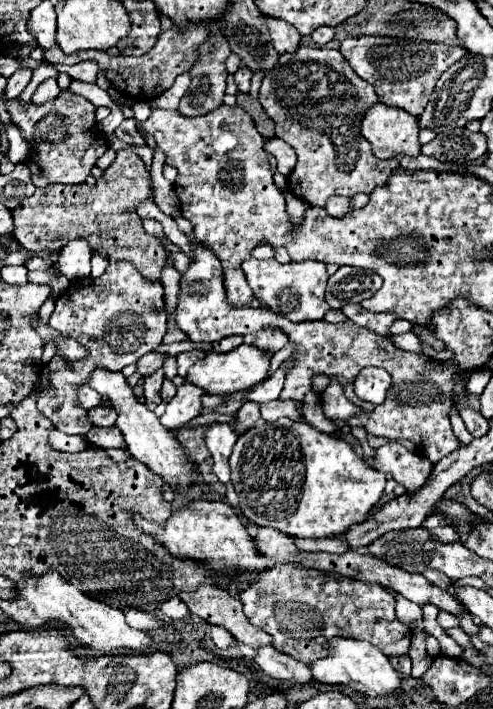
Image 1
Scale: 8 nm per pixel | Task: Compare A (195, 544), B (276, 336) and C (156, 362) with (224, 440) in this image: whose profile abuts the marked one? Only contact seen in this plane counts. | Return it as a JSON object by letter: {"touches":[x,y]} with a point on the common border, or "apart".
{"A":{"touches":[233,507]},"B":"apart","C":"apart"}

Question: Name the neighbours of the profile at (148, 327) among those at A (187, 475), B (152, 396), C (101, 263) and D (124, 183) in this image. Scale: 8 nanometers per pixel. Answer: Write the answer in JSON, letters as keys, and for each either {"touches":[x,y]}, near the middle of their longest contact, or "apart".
{"A":{"touches":[106,368]},"B":"apart","C":{"touches":[102,274]},"D":{"touches":[135,268]}}

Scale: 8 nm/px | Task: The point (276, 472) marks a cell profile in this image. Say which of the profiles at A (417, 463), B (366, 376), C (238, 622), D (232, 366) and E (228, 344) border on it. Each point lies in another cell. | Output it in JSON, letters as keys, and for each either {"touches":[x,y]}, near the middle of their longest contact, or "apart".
{"A":{"touches":[376,468]},"B":"apart","C":"apart","D":"apart","E":"apart"}

